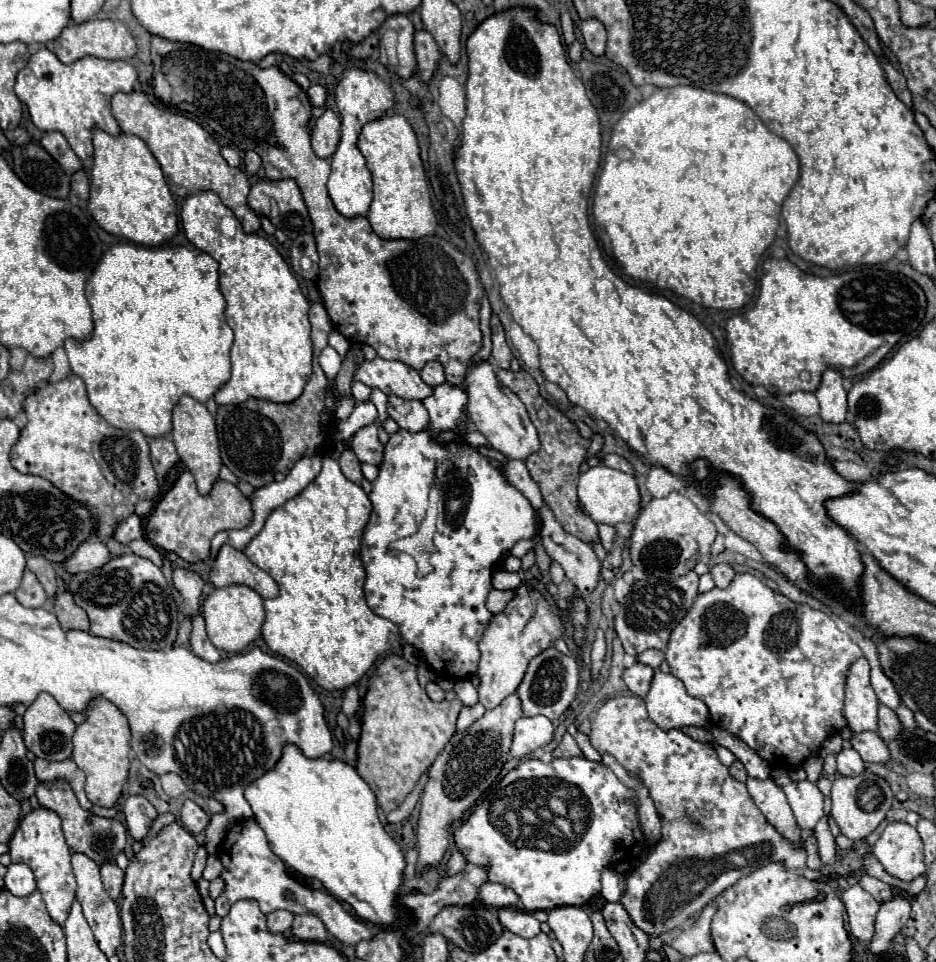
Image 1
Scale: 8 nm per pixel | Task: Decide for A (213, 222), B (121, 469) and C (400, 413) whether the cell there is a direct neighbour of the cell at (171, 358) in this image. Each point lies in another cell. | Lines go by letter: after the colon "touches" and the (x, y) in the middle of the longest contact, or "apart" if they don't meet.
A: touches (224, 312)
B: touches (96, 409)
C: apart

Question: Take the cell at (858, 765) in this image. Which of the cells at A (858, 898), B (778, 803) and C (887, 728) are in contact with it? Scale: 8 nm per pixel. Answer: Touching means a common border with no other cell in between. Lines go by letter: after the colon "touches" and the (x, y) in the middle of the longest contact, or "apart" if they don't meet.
A: apart
B: apart
C: apart

